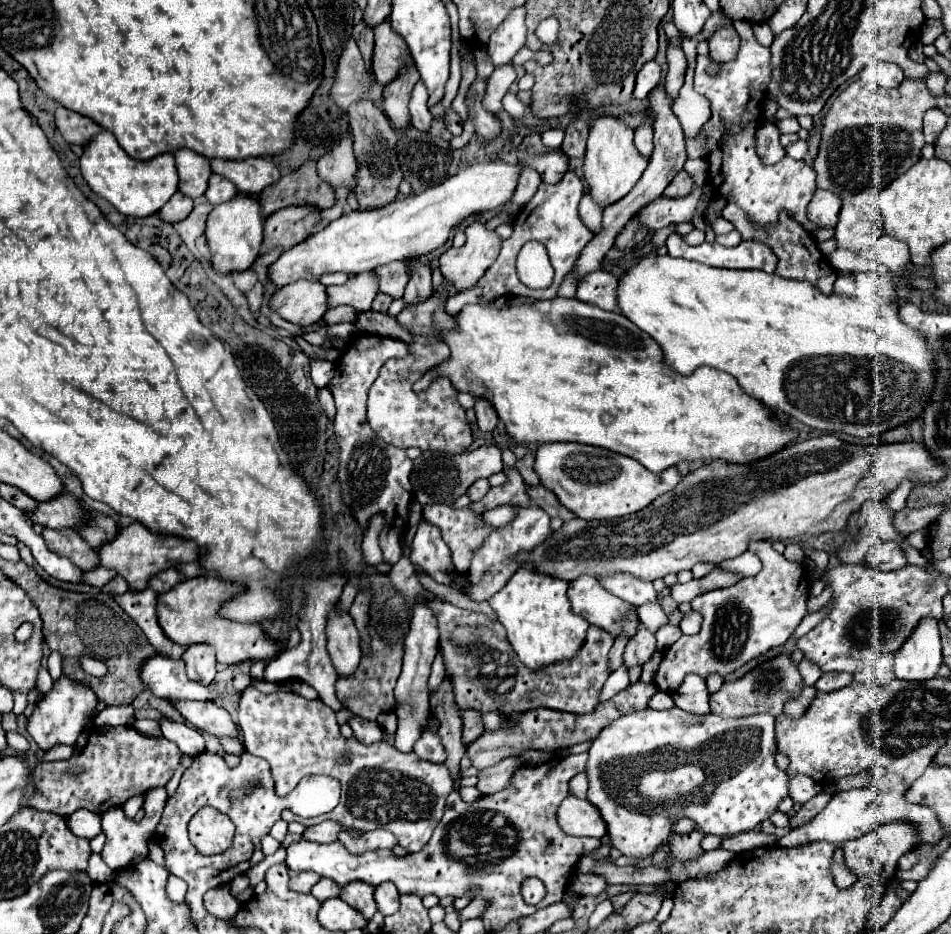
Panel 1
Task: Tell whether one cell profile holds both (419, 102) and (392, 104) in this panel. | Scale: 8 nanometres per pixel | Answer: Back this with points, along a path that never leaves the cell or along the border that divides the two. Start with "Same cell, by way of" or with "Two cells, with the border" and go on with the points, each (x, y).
Two cells, with the border (411, 126), (409, 102), (411, 99), (412, 89), (414, 88), (414, 85), (416, 85), (416, 83), (419, 80), (421, 80)

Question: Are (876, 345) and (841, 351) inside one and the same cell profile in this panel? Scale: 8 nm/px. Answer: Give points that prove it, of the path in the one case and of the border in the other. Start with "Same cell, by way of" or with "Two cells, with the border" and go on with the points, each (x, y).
Same cell, by way of (858, 347)

